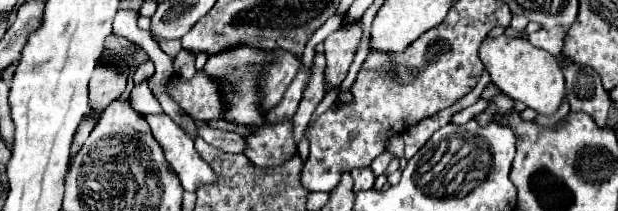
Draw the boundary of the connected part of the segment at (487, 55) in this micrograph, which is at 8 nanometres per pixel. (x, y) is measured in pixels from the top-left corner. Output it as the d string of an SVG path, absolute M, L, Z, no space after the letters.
M497 36L495 40L485 40L483 48L479 50L485 68L489 70L491 82L501 88L505 96L511 100L519 100L525 106L533 108L539 114L551 116L559 110L565 98L565 78L559 70L553 54L547 50L535 48L525 38L511 38L511 36Z

